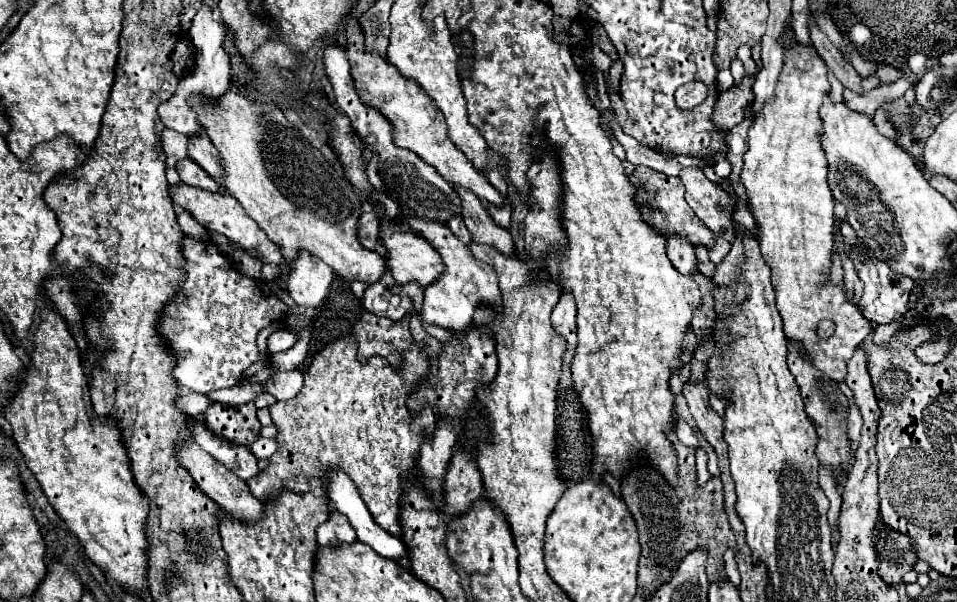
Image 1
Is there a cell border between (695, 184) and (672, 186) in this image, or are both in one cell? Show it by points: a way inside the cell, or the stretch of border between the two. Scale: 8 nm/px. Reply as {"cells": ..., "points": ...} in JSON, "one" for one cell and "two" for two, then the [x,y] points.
{"cells":"two","points":[[679,176],[681,181],[683,181],[683,185],[685,185],[685,199],[689,207],[693,209],[695,215],[718,238]]}

